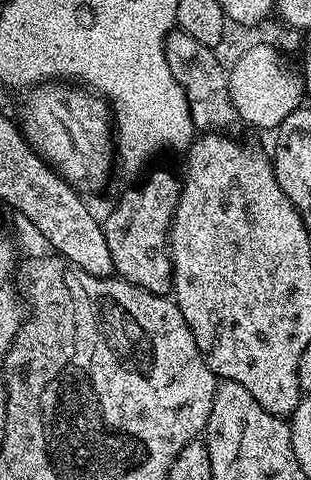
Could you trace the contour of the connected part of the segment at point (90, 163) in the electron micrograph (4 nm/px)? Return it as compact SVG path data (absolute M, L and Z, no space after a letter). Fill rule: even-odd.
M60 79L41 83L29 93L22 120L28 144L77 190L102 188L108 181L108 160L114 157L114 118L108 102L87 87Z

